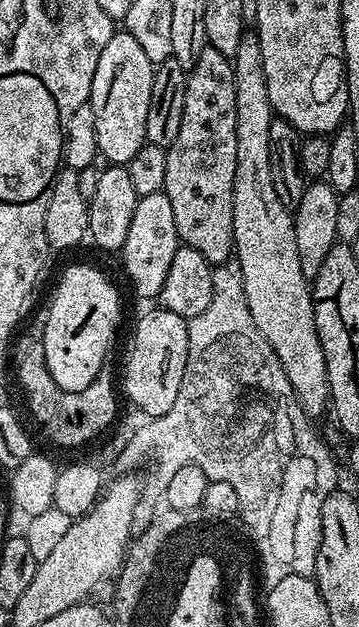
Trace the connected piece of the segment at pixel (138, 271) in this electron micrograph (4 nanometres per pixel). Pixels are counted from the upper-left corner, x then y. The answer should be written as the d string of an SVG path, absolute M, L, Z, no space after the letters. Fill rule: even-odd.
M154 193L139 198L137 208L133 210L133 219L129 222L129 235L125 235L125 243L121 250L123 269L135 288L139 297L158 298L161 287L165 283L165 275L169 271L169 263L173 263L173 255L178 251L181 242L177 235L177 223L173 220L173 206L169 204L169 195Z

